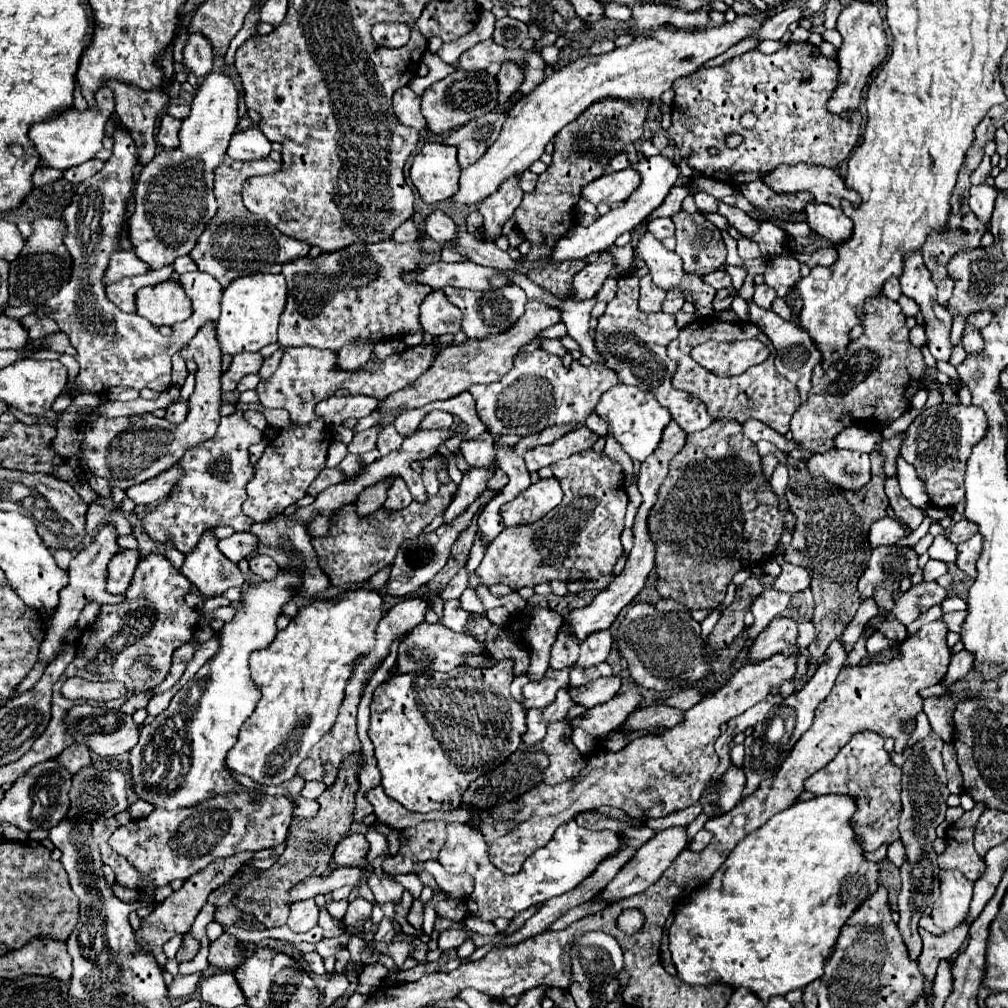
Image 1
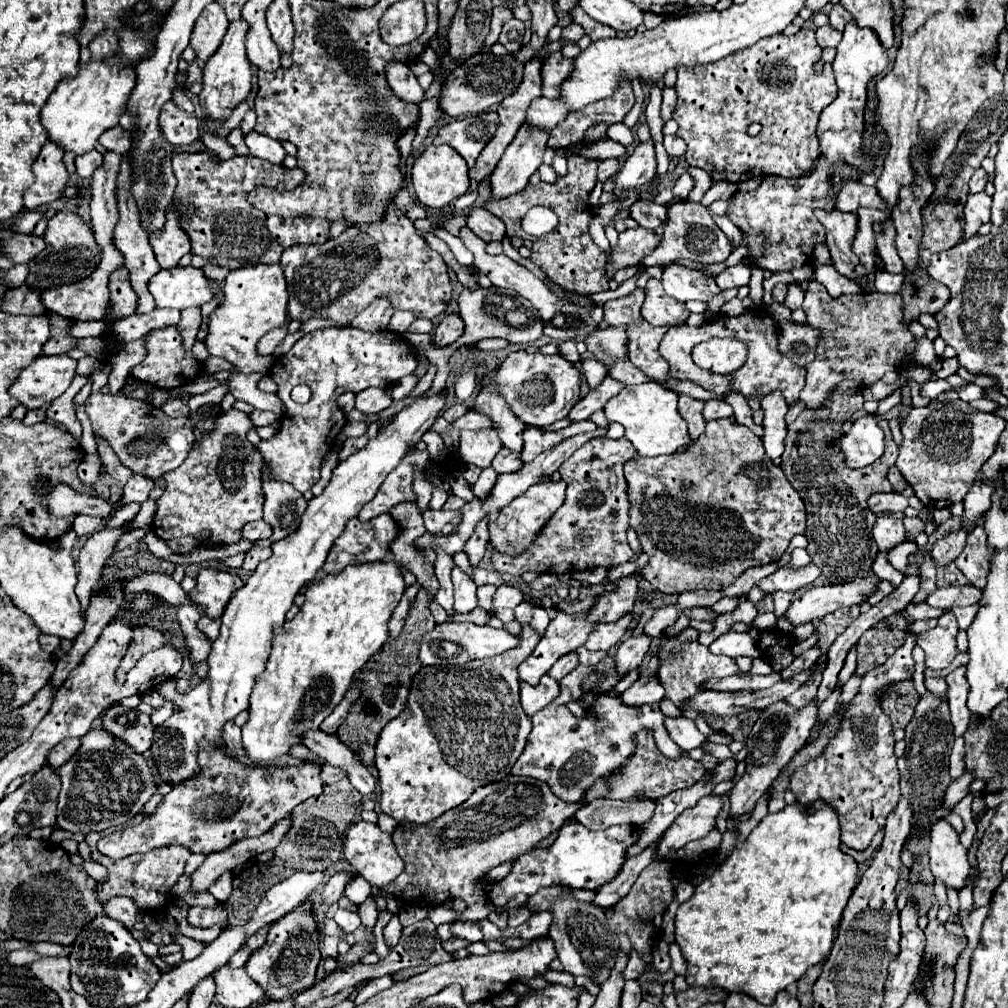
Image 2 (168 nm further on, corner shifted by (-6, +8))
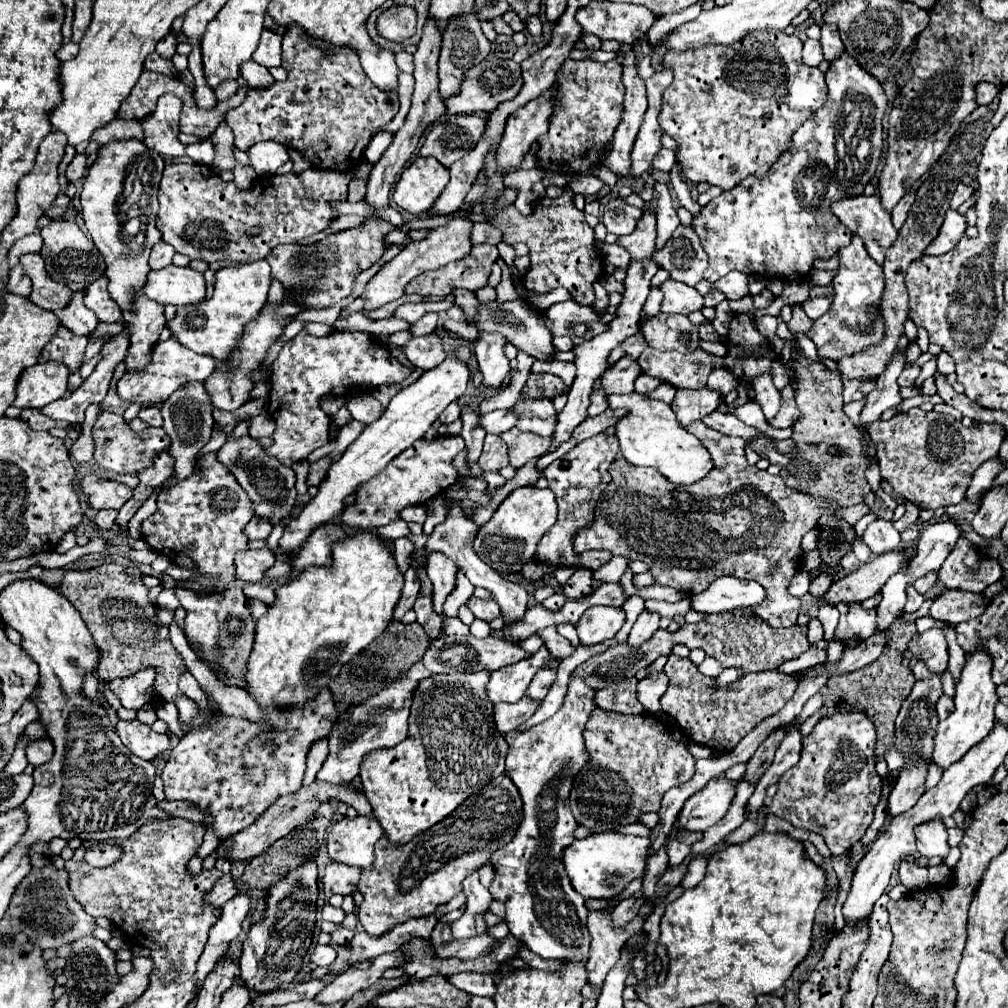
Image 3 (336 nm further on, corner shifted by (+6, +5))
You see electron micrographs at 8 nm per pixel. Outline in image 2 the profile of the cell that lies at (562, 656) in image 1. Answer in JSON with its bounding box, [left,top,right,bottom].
[548,652,578,680]

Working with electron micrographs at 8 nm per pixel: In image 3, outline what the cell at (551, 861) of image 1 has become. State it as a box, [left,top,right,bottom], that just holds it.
[564,833,652,899]

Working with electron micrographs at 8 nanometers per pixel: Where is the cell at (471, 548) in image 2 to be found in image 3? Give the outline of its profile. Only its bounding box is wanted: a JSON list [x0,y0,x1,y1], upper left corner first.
[462,405,484,477]

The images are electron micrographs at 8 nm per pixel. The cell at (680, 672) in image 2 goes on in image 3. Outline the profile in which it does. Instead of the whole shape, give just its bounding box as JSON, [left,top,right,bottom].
[660,655,798,751]

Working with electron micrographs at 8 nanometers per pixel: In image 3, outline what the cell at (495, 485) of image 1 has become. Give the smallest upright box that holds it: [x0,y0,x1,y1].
[478,435,508,471]

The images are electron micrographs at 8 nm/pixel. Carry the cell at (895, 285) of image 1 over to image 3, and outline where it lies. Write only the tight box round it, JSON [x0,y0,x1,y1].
[832,195,896,265]

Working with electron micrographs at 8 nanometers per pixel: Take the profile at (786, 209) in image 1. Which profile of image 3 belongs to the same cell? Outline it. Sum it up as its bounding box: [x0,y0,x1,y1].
[692,53,888,283]

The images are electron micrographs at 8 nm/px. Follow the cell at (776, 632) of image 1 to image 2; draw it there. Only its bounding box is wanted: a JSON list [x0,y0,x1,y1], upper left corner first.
[784,574,878,628]

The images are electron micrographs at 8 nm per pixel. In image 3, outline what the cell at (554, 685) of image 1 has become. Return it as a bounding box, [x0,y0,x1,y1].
[494,697,538,735]

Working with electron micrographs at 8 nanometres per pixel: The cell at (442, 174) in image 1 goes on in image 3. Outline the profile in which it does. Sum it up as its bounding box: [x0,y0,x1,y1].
[394,157,448,215]

